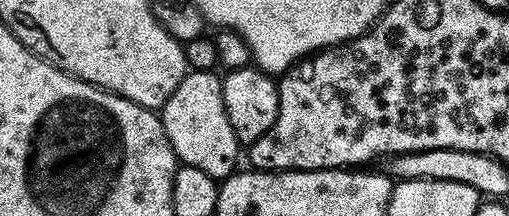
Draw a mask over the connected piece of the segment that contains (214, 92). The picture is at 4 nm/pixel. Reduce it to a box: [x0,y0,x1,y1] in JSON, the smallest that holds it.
[160,71,240,178]

